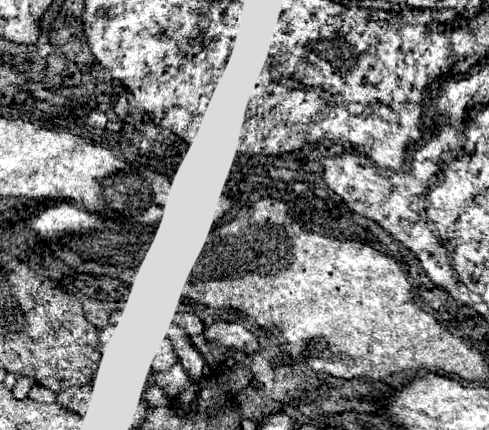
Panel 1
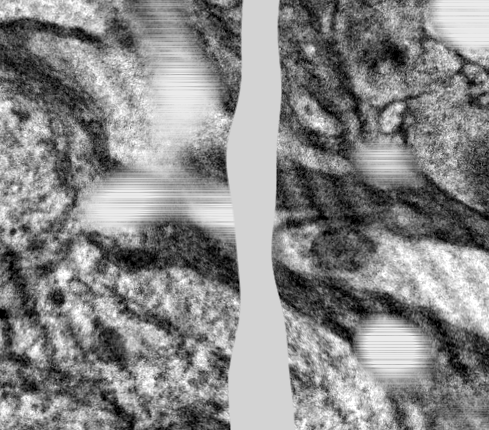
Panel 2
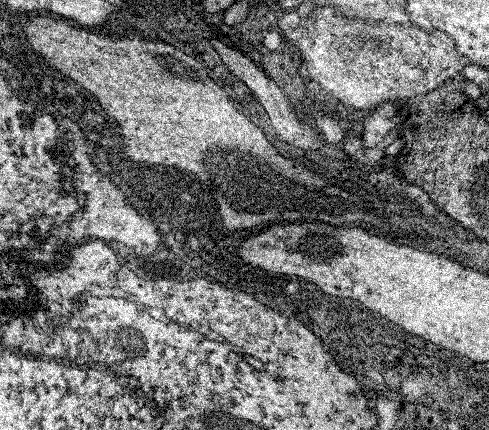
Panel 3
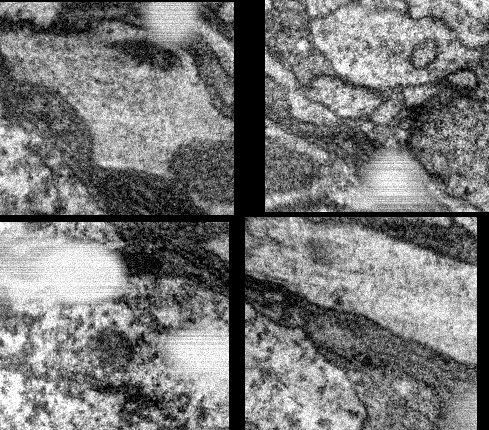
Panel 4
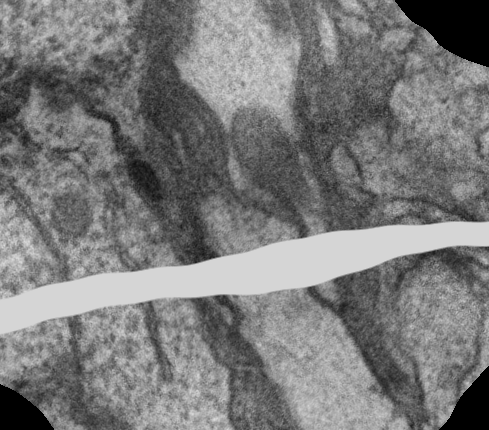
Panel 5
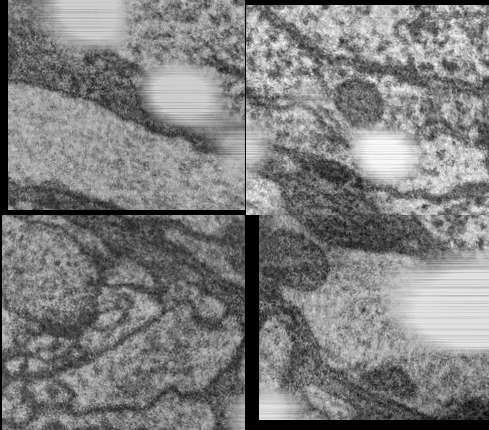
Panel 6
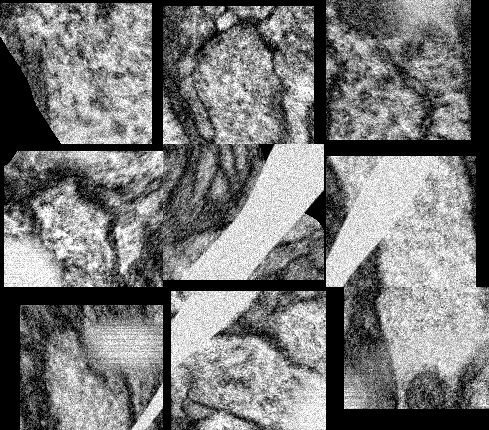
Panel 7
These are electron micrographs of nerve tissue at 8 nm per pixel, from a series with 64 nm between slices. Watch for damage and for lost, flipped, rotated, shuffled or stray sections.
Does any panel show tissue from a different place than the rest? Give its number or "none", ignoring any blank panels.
none

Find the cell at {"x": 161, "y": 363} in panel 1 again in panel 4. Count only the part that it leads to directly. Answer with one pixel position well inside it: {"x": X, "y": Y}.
{"x": 384, "y": 115}

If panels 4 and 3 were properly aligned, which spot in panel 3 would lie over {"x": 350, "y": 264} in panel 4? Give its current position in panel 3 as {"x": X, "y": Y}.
{"x": 346, "y": 255}

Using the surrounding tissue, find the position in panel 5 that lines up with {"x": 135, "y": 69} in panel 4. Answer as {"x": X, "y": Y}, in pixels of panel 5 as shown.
{"x": 261, "y": 25}

